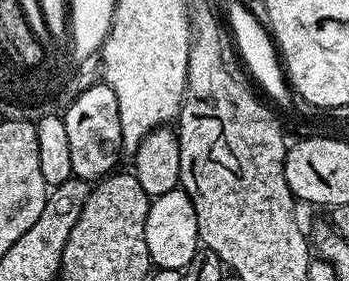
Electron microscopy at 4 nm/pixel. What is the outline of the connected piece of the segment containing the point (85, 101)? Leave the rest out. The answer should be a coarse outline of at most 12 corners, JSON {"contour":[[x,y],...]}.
{"contour":[[88,84],[62,114],[78,180],[121,158],[117,95]]}

